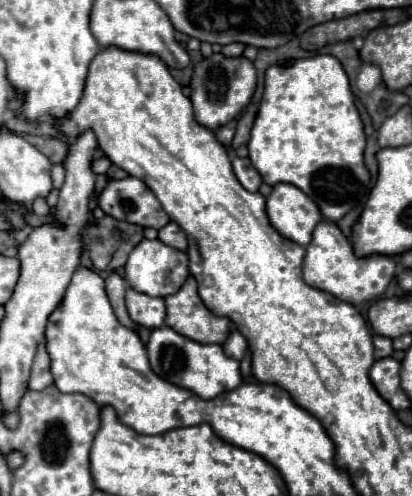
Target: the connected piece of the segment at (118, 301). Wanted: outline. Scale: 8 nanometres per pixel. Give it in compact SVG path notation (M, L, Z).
M111 272L105 280L105 288L107 288L107 296L111 300L111 306L119 318L119 322L127 328L137 328L135 322L129 320L129 314L125 310L125 290L127 290L127 284L123 280L123 276L119 276L117 272Z

